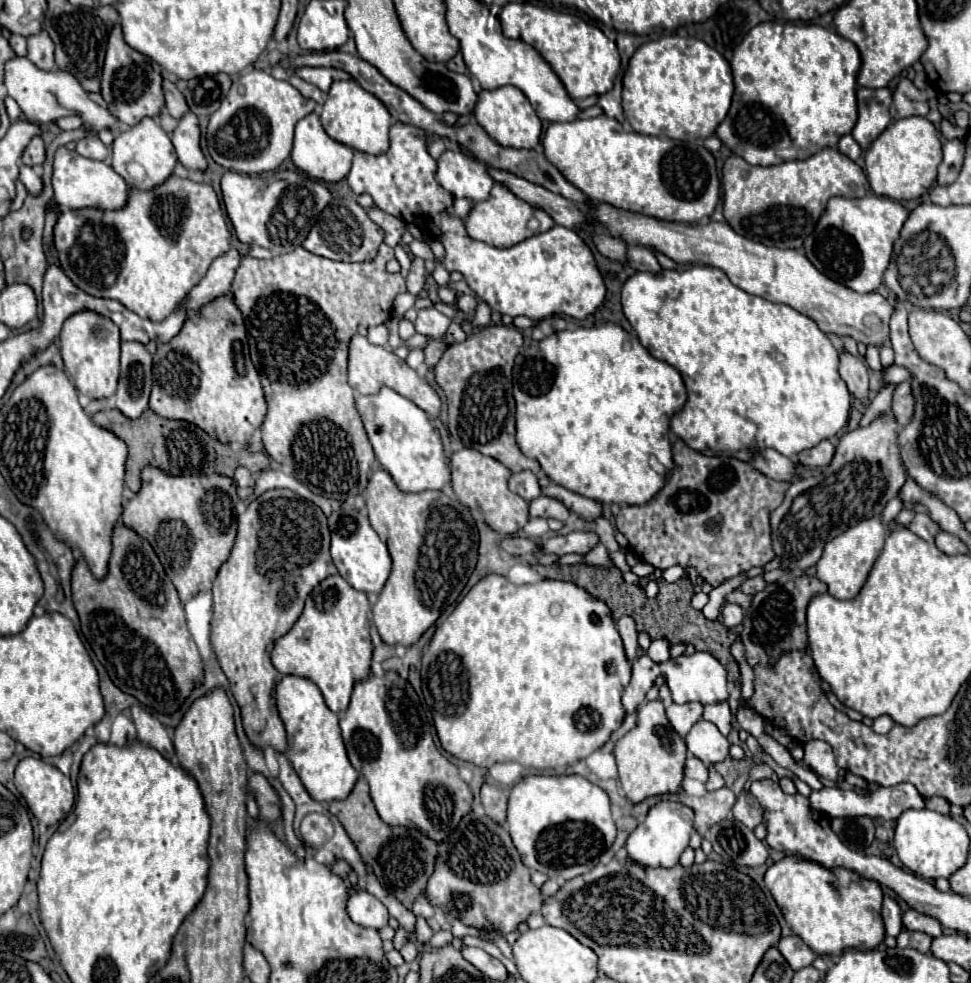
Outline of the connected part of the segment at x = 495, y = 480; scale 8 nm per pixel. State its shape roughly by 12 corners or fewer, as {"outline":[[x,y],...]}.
{"outline":[[462,448],[452,488],[492,530],[510,536],[528,522],[528,502],[508,490],[502,462]]}

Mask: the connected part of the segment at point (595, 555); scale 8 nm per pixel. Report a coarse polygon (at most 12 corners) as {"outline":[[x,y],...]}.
{"outline":[[602,544],[594,546],[582,560],[588,566],[612,568],[608,550]]}

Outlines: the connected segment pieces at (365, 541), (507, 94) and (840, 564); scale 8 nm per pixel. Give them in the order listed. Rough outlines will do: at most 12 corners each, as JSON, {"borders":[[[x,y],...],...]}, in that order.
{"borders":[[[368,516],[328,518],[332,562],[360,592],[380,594],[392,558]],[[514,86],[482,90],[478,124],[500,146],[536,148],[540,118]],[[880,518],[824,546],[816,576],[830,596],[858,596],[884,546]]]}

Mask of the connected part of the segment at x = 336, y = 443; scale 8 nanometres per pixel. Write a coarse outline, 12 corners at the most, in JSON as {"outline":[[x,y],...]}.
{"outline":[[394,250],[244,256],[270,458],[340,502],[376,464],[346,382]]}

